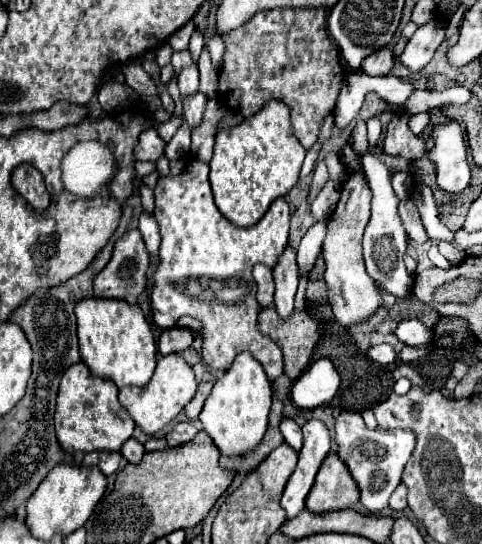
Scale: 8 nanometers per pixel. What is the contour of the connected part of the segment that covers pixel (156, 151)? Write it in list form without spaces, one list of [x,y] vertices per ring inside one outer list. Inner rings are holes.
[[[151,127],[139,135],[139,141],[133,153],[135,153],[135,159],[139,161],[157,161],[163,155],[163,149],[165,149],[165,143],[157,135],[157,129]]]

